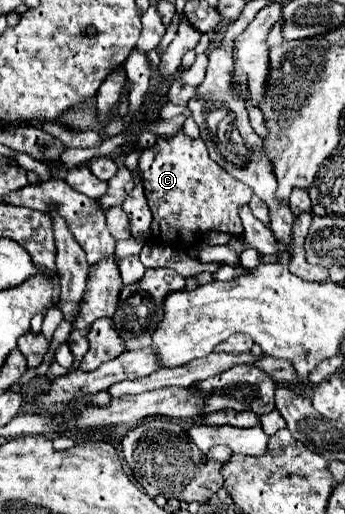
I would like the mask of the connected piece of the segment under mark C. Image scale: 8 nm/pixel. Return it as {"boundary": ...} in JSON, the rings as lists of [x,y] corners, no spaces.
{"boundary":[[[179,132],[171,140],[159,138],[155,146],[139,154],[139,170],[145,186],[145,196],[153,214],[149,228],[151,240],[161,246],[197,246],[213,230],[225,234],[241,234],[239,208],[253,196],[247,184],[227,176],[219,164],[207,156],[201,138],[193,140]]]}

